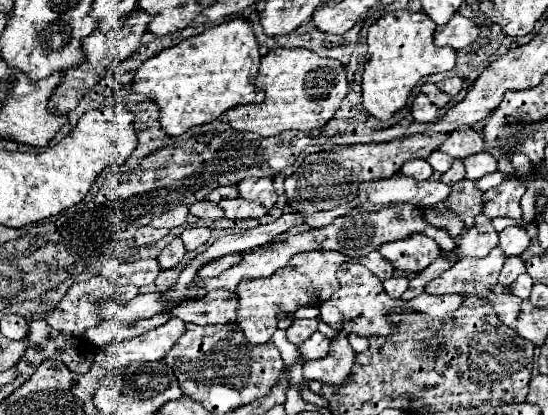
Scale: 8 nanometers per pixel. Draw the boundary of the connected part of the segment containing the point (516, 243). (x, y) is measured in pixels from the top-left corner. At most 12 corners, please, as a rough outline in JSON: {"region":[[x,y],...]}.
{"region":[[522,226],[500,232],[500,250],[520,256],[530,244]]}

